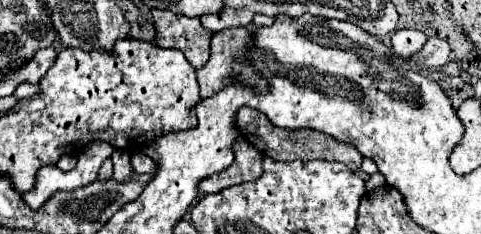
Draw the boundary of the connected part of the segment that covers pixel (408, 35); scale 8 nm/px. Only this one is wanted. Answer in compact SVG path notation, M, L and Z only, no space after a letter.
M396 30L392 36L392 48L398 56L408 58L410 54L418 52L426 40L428 40L428 36L424 36L418 30Z

